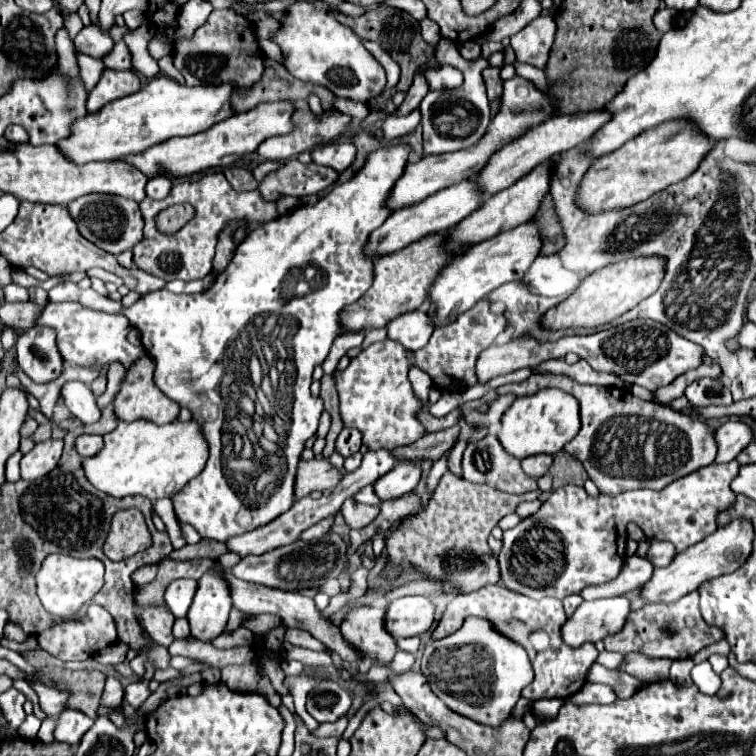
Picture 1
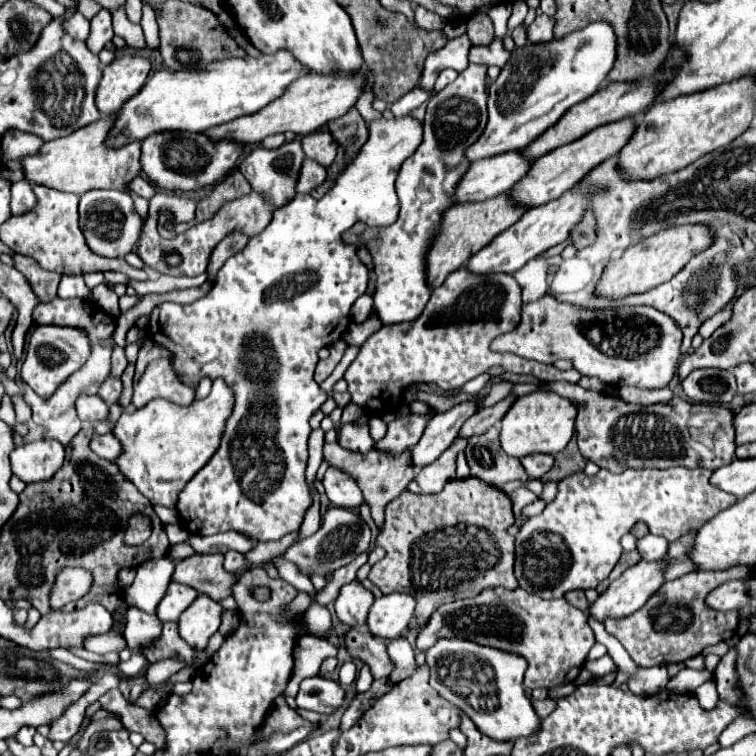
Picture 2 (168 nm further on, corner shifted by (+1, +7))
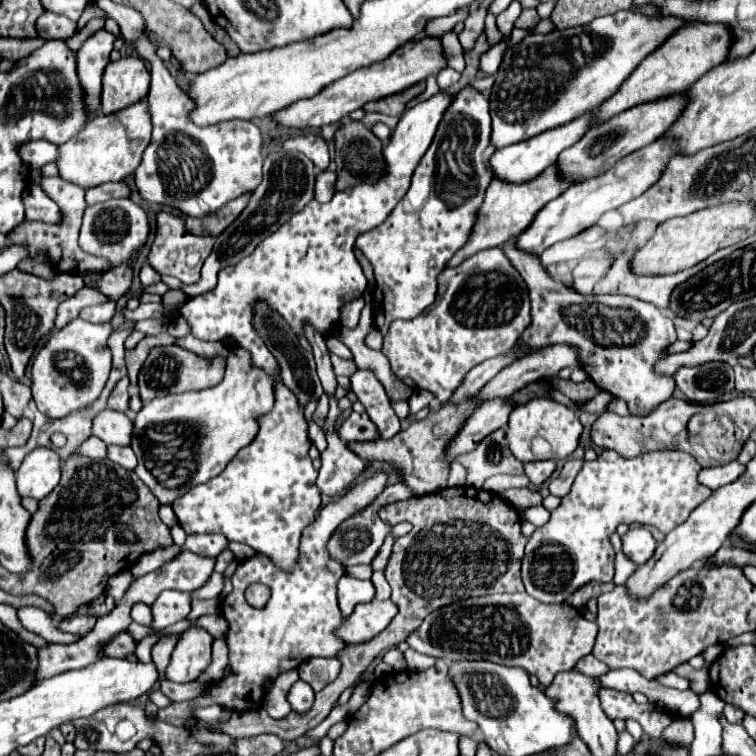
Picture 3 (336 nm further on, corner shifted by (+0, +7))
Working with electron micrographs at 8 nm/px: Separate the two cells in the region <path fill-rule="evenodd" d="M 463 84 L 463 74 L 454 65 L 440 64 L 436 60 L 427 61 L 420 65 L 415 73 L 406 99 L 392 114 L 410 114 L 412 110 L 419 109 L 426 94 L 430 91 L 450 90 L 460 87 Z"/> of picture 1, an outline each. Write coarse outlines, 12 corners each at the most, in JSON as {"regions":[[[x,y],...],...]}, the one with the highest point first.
{"regions":[[[436,60],[420,65],[406,99],[393,115],[410,114],[419,109],[431,91],[426,71],[442,64]],[[454,65],[426,71],[431,91],[450,90],[463,84]]]}

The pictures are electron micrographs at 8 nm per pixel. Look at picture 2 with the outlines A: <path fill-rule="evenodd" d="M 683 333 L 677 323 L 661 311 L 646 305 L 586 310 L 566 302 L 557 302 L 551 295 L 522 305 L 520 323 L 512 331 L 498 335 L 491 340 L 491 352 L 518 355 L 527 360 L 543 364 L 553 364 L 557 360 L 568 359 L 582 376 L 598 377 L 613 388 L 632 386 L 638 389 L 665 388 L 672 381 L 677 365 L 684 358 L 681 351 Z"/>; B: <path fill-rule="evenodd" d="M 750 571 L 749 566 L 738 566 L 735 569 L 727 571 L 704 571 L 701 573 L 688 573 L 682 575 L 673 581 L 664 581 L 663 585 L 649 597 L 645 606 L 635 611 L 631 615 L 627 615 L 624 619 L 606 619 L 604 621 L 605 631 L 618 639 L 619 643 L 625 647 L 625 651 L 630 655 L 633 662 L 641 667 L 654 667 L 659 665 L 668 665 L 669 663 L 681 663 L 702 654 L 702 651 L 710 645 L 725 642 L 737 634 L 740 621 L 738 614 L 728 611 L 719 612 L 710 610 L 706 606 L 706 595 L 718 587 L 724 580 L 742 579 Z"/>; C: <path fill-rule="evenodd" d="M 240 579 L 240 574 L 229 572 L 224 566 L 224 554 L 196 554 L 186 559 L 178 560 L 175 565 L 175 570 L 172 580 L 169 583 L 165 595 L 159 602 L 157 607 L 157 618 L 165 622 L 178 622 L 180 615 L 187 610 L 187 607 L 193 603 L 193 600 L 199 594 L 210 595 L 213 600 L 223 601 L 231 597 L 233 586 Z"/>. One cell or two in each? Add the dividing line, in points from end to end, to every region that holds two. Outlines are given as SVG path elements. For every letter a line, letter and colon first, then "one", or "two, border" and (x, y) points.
A: one
B: one
C: two, border (172, 580), (176, 579), (188, 584), (200, 593)

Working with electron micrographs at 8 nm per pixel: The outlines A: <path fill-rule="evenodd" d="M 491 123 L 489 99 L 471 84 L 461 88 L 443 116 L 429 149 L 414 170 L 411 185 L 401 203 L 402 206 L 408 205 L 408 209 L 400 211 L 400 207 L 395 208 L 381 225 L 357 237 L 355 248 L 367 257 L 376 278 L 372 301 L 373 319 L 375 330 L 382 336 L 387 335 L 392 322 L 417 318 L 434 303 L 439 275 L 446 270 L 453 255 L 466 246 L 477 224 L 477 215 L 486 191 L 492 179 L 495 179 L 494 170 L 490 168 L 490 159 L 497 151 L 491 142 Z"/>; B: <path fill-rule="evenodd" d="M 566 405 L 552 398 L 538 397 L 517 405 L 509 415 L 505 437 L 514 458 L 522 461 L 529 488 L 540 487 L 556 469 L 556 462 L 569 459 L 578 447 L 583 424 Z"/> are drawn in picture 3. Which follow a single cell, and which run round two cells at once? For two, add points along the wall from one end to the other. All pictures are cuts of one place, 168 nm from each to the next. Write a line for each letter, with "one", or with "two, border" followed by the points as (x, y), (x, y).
A: one
B: two, border (555, 462), (550, 459), (539, 459), (525, 464)

